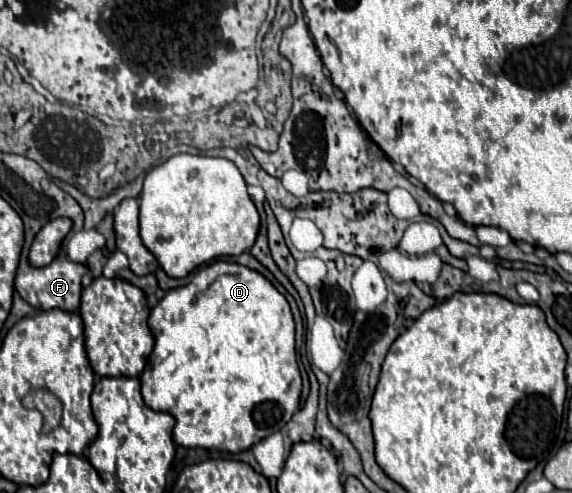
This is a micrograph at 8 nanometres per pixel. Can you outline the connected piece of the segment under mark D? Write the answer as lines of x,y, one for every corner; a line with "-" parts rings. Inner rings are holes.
228,261
202,267
188,285
166,293
150,311
148,327
156,343
140,375
142,397
150,409
166,411
176,419
172,437
178,445
240,453
292,419
302,389
294,349
294,317
284,295
258,271

